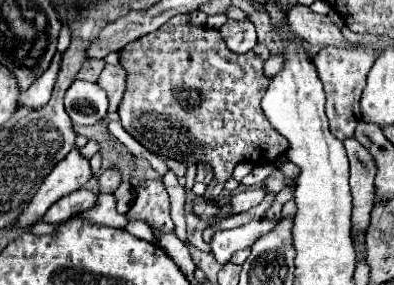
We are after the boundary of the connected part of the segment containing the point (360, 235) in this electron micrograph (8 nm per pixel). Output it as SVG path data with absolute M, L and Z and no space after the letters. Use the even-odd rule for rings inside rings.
M355 138L345 140L347 158L351 164L351 194L353 194L353 226L357 228L355 248L357 256L365 256L365 230L371 220L371 198L373 198L373 178L377 172L375 158L361 146Z

